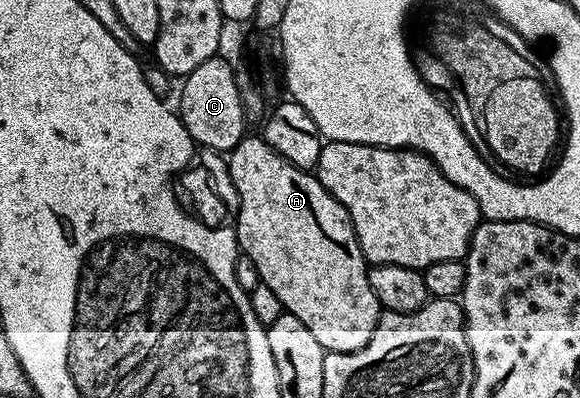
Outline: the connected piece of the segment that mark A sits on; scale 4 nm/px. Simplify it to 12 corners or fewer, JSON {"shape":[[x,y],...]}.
{"shape":[[261,137],[228,166],[241,254],[323,351],[380,308],[349,213]]}

